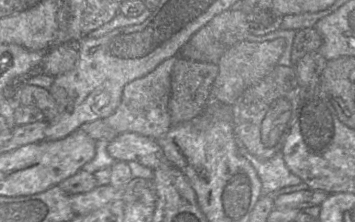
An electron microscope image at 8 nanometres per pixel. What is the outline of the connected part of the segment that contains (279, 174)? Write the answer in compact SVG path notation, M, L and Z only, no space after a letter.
M240 146L242 154L256 170L262 184L263 195L272 194L287 186L295 186L303 181L294 175L286 166L283 152L280 150L267 160L261 160Z

